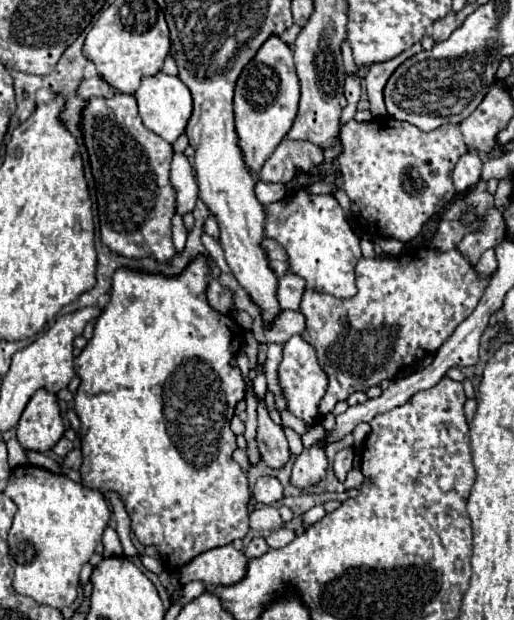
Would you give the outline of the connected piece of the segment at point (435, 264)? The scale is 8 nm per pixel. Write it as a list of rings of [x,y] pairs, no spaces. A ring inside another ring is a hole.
[[[424,247],[400,257],[362,257],[356,265],[358,293],[350,299],[306,291],[300,303],[300,313],[306,317],[302,339],[314,347],[318,363],[328,375],[328,391],[324,399],[320,399],[320,415],[330,413],[338,401],[346,401],[352,393],[380,385],[382,379],[394,379],[400,369],[412,367],[426,355],[436,353],[444,339],[448,339],[448,335],[452,335],[452,331],[476,309],[488,283],[490,279],[478,277],[478,271],[458,249],[438,253],[432,247]]]

